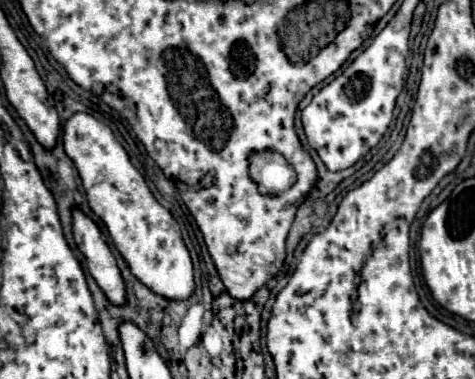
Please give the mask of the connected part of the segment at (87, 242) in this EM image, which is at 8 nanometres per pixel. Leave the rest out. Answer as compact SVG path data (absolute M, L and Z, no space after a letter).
M73 210L73 236L79 252L87 260L87 268L107 300L115 306L123 306L125 300L125 284L117 262L101 236L101 230L93 220L89 220L81 210Z

